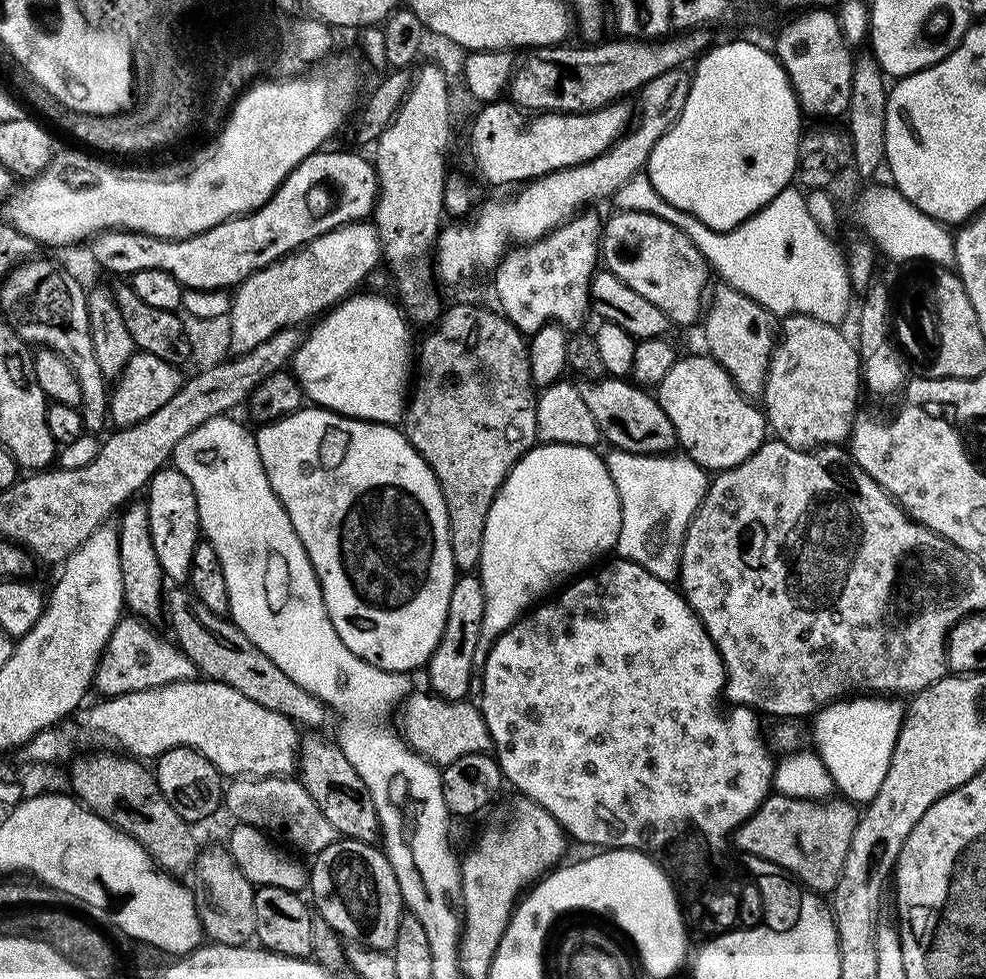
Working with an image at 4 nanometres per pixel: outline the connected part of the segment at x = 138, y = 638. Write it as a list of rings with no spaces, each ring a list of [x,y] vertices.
[[[122,618],[116,623],[114,634],[110,634],[110,642],[106,642],[104,653],[100,655],[100,661],[96,667],[96,679],[94,681],[95,691],[100,691],[101,697],[121,696],[122,694],[130,694],[138,690],[150,690],[158,686],[166,686],[174,682],[182,682],[183,680],[195,680],[198,673],[194,662],[190,662],[190,658],[182,649],[180,649],[167,635],[159,636],[155,632],[151,623],[145,622],[140,618]]]

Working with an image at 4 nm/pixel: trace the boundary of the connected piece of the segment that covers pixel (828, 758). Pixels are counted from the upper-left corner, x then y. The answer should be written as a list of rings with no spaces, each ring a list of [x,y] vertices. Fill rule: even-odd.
[[[860,694],[855,698],[833,700],[811,717],[812,740],[816,743],[814,751],[822,758],[826,770],[830,770],[835,791],[853,805],[867,805],[882,787],[882,778],[886,778],[886,770],[894,754],[894,742],[900,733],[906,711],[905,705],[900,705],[896,700],[899,699],[889,698],[884,694]]]

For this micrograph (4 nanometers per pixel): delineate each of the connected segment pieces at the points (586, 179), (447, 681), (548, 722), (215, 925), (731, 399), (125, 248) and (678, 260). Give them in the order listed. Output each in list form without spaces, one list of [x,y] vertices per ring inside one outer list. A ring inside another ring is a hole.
[[[683,67],[671,68],[666,70],[666,74],[658,74],[658,78],[644,84],[638,93],[640,117],[635,117],[634,127],[598,158],[541,176],[539,180],[525,183],[513,200],[496,200],[484,209],[481,207],[463,222],[449,223],[441,231],[434,249],[434,272],[439,283],[441,280],[444,284],[460,284],[470,279],[479,268],[495,269],[504,259],[504,253],[513,245],[532,244],[541,240],[585,206],[595,205],[592,204],[595,200],[604,200],[607,196],[608,199],[615,197],[624,182],[641,175],[658,138],[662,138],[662,134],[666,134],[666,130],[678,122],[682,106],[686,106],[692,77],[684,71]]]
[[[475,571],[457,575],[454,586],[450,590],[450,606],[446,610],[446,626],[442,630],[442,638],[426,665],[428,672],[427,687],[444,700],[463,700],[472,688],[472,667],[478,664],[478,642],[482,634],[482,614],[486,614],[486,590],[482,590],[482,582]]]
[[[616,558],[613,564],[599,568],[573,579],[556,594],[561,596],[553,595],[547,602],[533,607],[492,641],[491,650],[482,660],[484,685],[480,688],[478,707],[492,735],[494,755],[505,781],[513,784],[521,797],[538,802],[538,806],[545,808],[575,843],[577,840],[580,844],[600,844],[596,846],[604,850],[630,848],[656,861],[662,856],[660,850],[664,848],[664,842],[680,832],[690,834],[694,826],[698,830],[728,828],[733,833],[741,828],[773,791],[774,756],[768,753],[769,745],[766,740],[764,745],[760,737],[760,724],[753,709],[734,706],[727,712],[720,708],[720,696],[722,700],[726,688],[724,663],[702,622],[696,617],[696,611],[683,595],[669,581],[658,579],[632,560]]]
[[[227,847],[208,848],[199,853],[194,865],[200,892],[196,896],[196,909],[200,915],[200,927],[209,941],[217,944],[247,945],[256,934],[254,898],[256,888],[243,876],[242,870],[232,860]]]
[[[707,354],[681,355],[666,378],[661,380],[654,395],[674,426],[683,455],[705,470],[738,466],[766,443],[763,411],[741,394],[728,371]]]
[[[312,152],[288,175],[261,208],[223,220],[218,226],[185,240],[167,240],[114,228],[91,237],[92,260],[124,278],[138,270],[166,270],[185,289],[228,290],[311,240],[344,224],[373,215],[378,195],[371,159],[356,152]]]
[[[617,211],[616,216],[607,217],[602,228],[602,264],[609,272],[613,272],[630,290],[642,294],[642,298],[654,302],[662,314],[668,316],[673,325],[692,324],[701,319],[706,308],[706,293],[709,291],[708,272],[710,276],[710,265],[704,255],[670,222],[658,218],[654,214],[642,214],[641,212]]]

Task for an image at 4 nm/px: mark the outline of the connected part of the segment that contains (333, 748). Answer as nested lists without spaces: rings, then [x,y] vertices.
[[[320,730],[304,733],[298,742],[296,767],[300,784],[308,791],[310,798],[314,798],[318,810],[322,810],[330,826],[334,826],[341,837],[376,844],[381,839],[380,823],[374,810],[374,798],[370,798],[370,790],[366,790],[366,782],[362,782],[358,770],[346,762],[346,754],[342,754],[335,739],[327,740]]]

